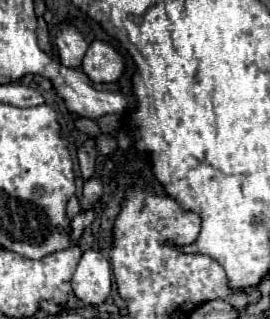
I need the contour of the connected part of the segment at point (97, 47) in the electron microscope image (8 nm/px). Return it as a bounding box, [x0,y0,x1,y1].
[83,41,125,83]

